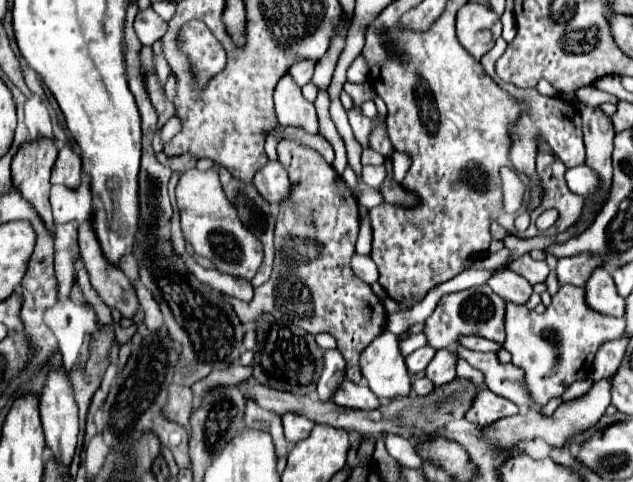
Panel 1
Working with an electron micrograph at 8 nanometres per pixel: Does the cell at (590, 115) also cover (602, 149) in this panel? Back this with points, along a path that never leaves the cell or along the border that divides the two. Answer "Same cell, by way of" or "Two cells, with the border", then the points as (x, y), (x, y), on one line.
Same cell, by way of (596, 132)

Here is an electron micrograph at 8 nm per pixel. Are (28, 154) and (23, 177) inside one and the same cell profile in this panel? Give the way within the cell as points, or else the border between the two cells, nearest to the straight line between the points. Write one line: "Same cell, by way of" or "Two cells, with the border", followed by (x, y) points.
Same cell, by way of (28, 166)

